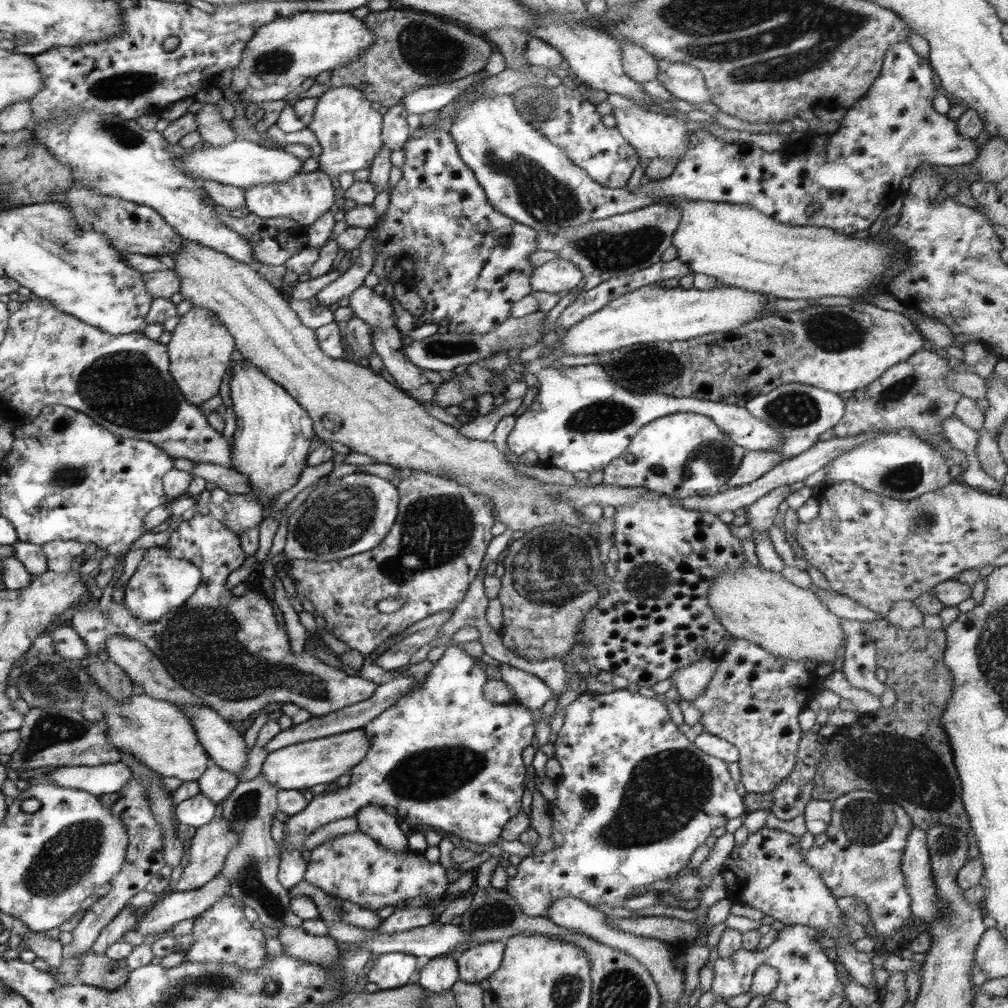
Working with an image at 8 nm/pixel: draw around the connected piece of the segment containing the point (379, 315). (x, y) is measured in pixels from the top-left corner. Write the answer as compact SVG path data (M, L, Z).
M364 285L348 298L350 299L349 308L354 312L355 316L364 320L368 327L374 329L374 334L372 334L372 339L374 339L373 351L382 359L388 374L398 383L398 388L408 390L410 396L418 400L418 402L426 401L428 404L437 405L434 400L436 389L442 383L446 383L447 380L443 374L418 368L418 366L406 359L406 355L401 351L404 348L402 333L397 329L397 318L392 316L395 311L390 301L382 295L377 295L374 290Z

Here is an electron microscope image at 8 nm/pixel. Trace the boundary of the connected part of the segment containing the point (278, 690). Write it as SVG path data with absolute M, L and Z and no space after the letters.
M200 512L196 513L190 520L182 521L178 528L174 529L174 531L170 533L170 539L164 548L168 551L170 557L188 559L199 568L201 575L204 576L204 580L201 582L201 585L198 585L197 592L194 593L188 601L186 601L185 605L179 606L178 609L170 611L169 614L165 614L164 617L159 618L154 622L144 622L141 618L138 618L137 615L134 615L132 611L128 609L123 600L122 603L112 603L110 613L107 615L102 613L98 607L96 609L83 609L80 611L74 611L74 616L70 622L70 625L83 638L84 644L86 644L87 648L87 655L83 659L79 660L82 663L82 666L88 666L90 662L94 662L98 659L96 657L97 654L101 650L106 650L106 641L108 640L108 637L112 636L113 634L123 634L132 640L137 640L138 642L145 644L152 652L155 652L156 656L161 658L162 664L164 664L166 670L168 670L168 672L172 675L172 678L176 679L176 682L179 682L184 688L186 688L186 690L190 690L190 692L193 692L196 696L199 696L206 705L213 707L213 709L222 718L225 718L229 721L244 720L252 717L254 712L258 713L262 711L269 702L292 702L292 704L306 709L314 717L322 716L328 713L336 712L341 708L348 707L350 705L356 704L357 702L365 701L374 694L374 691L376 688L378 688L379 684L364 679L364 677L361 675L348 675L341 669L329 666L321 659L318 659L318 657L314 657L312 651L310 654L308 654L308 652L302 652L302 654L294 656L294 654L290 652L290 644L288 644L288 636L286 636L284 628L282 628L282 626L278 626L278 622L276 622L272 600L266 595L260 594L260 592L245 592L240 597L232 595L231 590L229 590L228 587L229 576L234 572L234 570L241 568L242 562L246 560L246 556L244 556L244 552L242 552L242 548L240 548L240 542L238 542L238 538L234 536L234 531L230 530L228 526L224 526L224 524L222 524L222 522L220 522L218 519L210 514L202 515Z

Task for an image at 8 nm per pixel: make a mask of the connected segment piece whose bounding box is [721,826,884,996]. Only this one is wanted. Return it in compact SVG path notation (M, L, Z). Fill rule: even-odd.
M764 826L746 838L742 846L734 846L726 862L721 868L721 875L726 885L726 899L732 905L750 905L750 908L760 910L774 921L781 921L783 925L802 925L808 928L822 929L825 934L838 940L837 955L842 966L854 981L864 988L880 992L884 996L884 988L875 986L874 970L871 956L860 952L849 939L849 932L844 927L844 914L837 906L836 897L824 884L822 877L804 862L802 854L805 852L800 846L799 838L784 828L774 829Z

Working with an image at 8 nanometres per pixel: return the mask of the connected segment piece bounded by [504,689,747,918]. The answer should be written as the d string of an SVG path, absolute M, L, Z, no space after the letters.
M615 689L615 691L612 691L610 693L594 693L594 692L583 692L581 695L576 698L572 703L570 703L565 708L565 714L564 714L564 724L561 728L561 730L558 732L558 738L553 743L554 745L554 754L553 756L557 758L558 762L560 762L561 767L563 769L562 774L555 780L556 785L556 799L552 800L549 803L550 806L550 816L552 820L552 835L550 835L550 840L552 840L553 843L555 843L556 848L552 848L550 852L542 852L542 854L536 854L532 855L530 857L526 857L522 860L522 862L519 863L517 866L516 874L508 879L507 884L505 886L505 891L514 898L517 902L517 907L520 908L521 912L524 912L524 914L528 914L528 916L542 916L546 918L548 916L548 910L550 910L550 906L552 906L552 901L564 898L565 896L573 896L576 898L580 898L580 900L584 900L584 902L587 902L588 906L598 906L598 905L608 905L613 907L622 908L624 906L624 899L629 899L630 897L636 897L634 896L634 893L632 893L632 888L640 888L640 886L648 886L649 884L652 884L652 882L656 882L656 880L664 880L666 878L672 878L675 877L678 873L681 872L682 869L685 869L685 866L690 864L690 858L694 854L695 850L706 843L706 839L710 838L712 836L712 832L714 832L714 829L718 827L724 827L729 820L732 820L734 818L743 818L747 814L746 806L744 805L744 798L738 794L738 790L736 790L736 782L732 780L732 774L728 771L728 763L726 761L720 760L719 758L714 758L713 756L710 756L709 754L706 754L705 752L702 752L701 750L698 750L698 747L693 743L692 737L690 735L685 735L678 729L678 725L676 725L672 718L670 717L670 713L668 713L668 709L666 708L666 705L662 703L662 701L659 701L655 699L655 697L646 697L641 692L630 692L626 689Z

